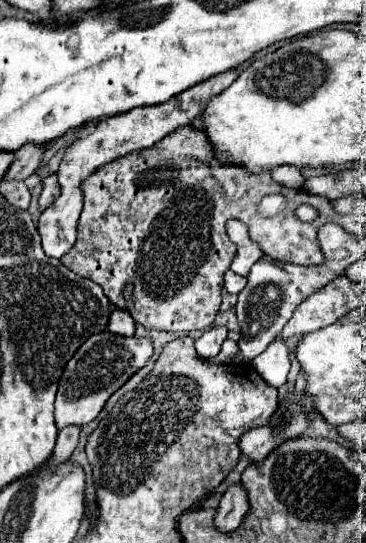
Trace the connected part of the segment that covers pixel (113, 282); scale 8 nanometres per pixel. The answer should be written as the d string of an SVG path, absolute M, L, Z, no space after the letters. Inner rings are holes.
M192 125L178 127L174 133L170 133L150 149L128 153L106 163L104 167L98 167L90 177L82 181L82 195L84 209L80 213L78 223L78 241L62 257L62 263L80 277L98 283L114 305L132 313L136 323L144 325L146 329L158 331L194 331L206 329L214 323L222 303L222 275L229 270L232 257L236 253L236 245L228 239L224 229L228 219L244 221L248 225L250 239L260 245L264 255L296 265L324 263L324 253L318 245L316 233L324 223L340 225L340 215L332 211L330 201L326 197L312 195L304 189L288 189L276 183L266 171L250 173L240 165L220 163L214 155L214 147L208 135ZM266 193L282 193L286 197L286 209L274 219L264 219L256 211L258 201ZM302 203L308 203L318 209L320 217L314 223L302 223L296 219L294 209ZM126 283L134 283L132 307L126 305L122 297L122 289Z

